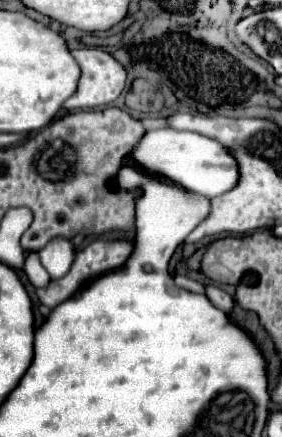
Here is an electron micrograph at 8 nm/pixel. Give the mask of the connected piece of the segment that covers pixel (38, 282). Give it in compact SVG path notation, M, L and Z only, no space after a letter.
M35 252L29 254L27 262L25 262L25 274L29 278L29 282L35 286L35 288L45 288L45 284L51 280L49 274L45 272L45 268L41 266L39 262L39 256Z

